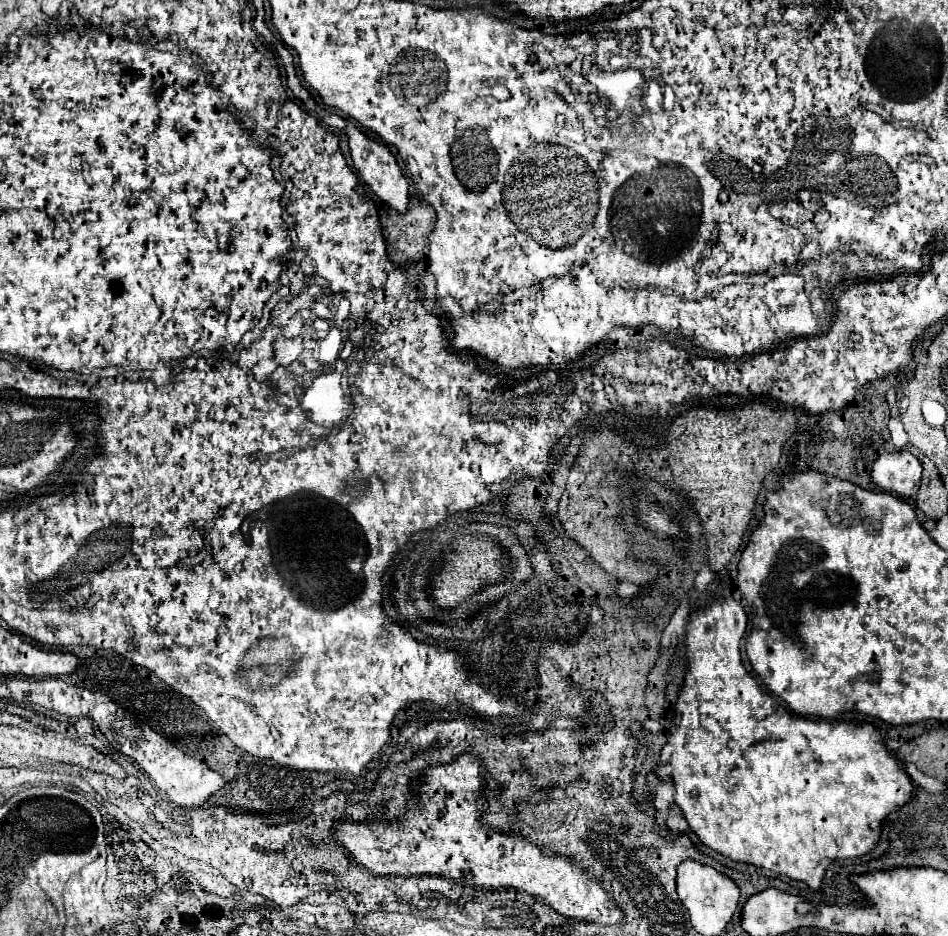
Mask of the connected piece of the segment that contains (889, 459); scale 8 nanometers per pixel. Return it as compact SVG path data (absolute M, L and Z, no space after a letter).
M901 450L881 454L873 464L871 478L879 488L893 492L895 496L913 498L919 490L921 470L923 466L919 458L909 450Z

